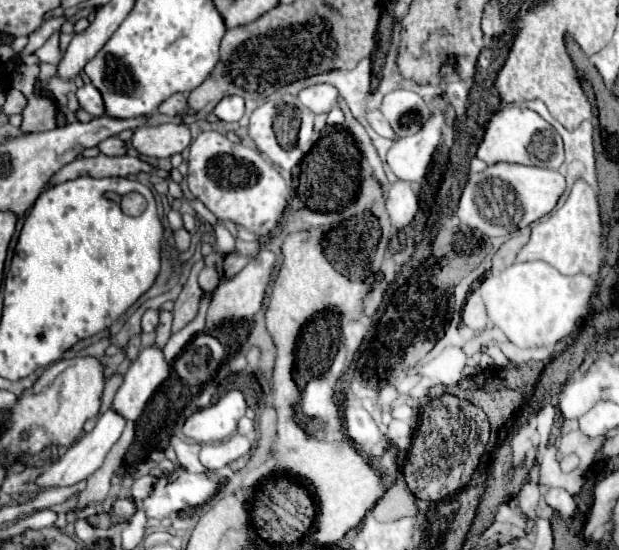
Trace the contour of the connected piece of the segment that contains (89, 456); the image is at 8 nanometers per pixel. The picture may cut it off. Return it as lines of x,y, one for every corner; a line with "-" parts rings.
109,407
109,409
97,419
97,425
95,425
95,429
93,429
91,433
85,433
79,441
75,441
75,443
65,451
63,457
59,457
53,465
49,465
49,467
37,477
39,487
41,487
41,489
47,489
47,487
55,487
55,485
73,485
73,483
77,483
77,481
87,479
91,473
95,473
95,471
101,467
105,455
109,453
109,449
111,449
111,447
117,443
117,439
121,437
121,433
123,433
123,429
125,429
125,423
127,423
125,417
119,415
113,407

